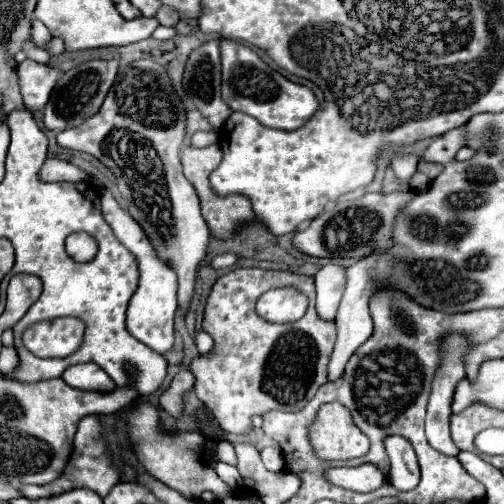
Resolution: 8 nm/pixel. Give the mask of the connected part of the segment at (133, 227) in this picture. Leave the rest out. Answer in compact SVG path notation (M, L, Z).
M104 190L102 192L102 214L104 220L114 230L116 238L136 256L138 268L140 268L140 284L134 296L130 298L128 310L126 310L126 328L128 332L144 342L148 348L152 348L158 354L166 354L172 350L174 344L174 314L176 314L176 274L172 274L172 268L168 268L154 252L152 244L148 244L148 238L144 232L140 232L140 226L128 216L124 208L118 206L114 196Z

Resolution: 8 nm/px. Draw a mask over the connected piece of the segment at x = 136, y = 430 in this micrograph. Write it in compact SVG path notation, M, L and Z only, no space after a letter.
M138 404L128 416L130 422L130 440L134 442L134 452L138 460L144 464L144 468L166 486L174 488L188 500L198 500L202 492L210 490L220 500L232 494L232 488L218 478L214 468L208 468L200 462L202 450L204 450L204 438L196 436L196 432L182 432L180 436L164 436L160 428L156 428L158 422L158 410L150 404Z

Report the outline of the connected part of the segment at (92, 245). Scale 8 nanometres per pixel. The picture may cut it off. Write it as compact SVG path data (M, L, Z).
M72 234L66 240L66 250L70 250L76 262L88 262L96 256L98 244L90 234Z

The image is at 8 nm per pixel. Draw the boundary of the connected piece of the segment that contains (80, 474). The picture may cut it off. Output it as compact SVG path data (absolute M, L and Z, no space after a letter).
M84 416L78 424L76 436L74 436L74 450L70 456L70 462L64 470L64 474L44 486L22 486L20 490L24 492L24 496L28 498L48 498L48 496L56 496L74 488L90 488L94 492L98 492L102 498L120 482L120 472L116 470L116 466L110 460L108 454L108 442L102 436L102 422L98 420L98 416Z

